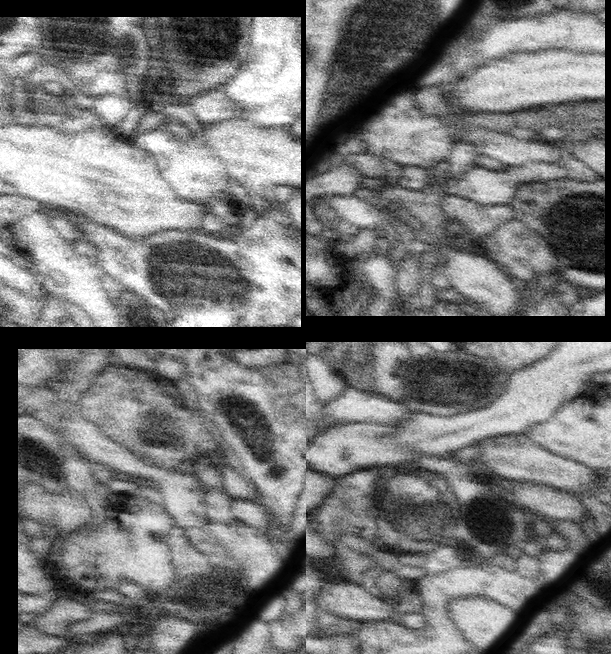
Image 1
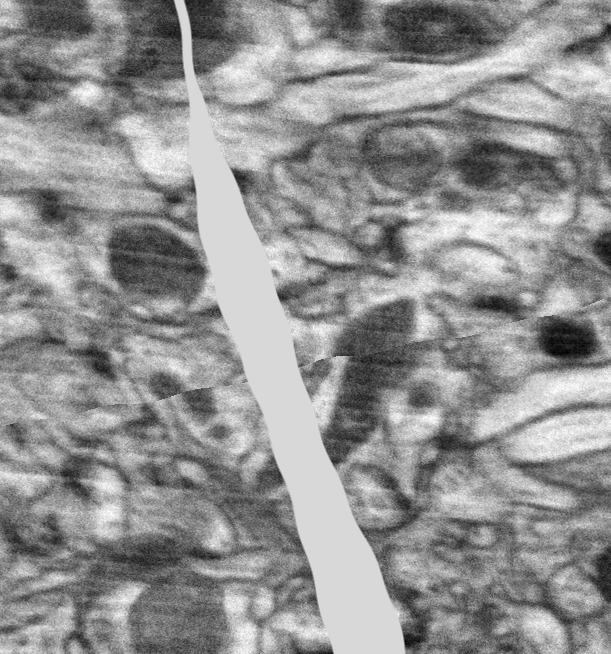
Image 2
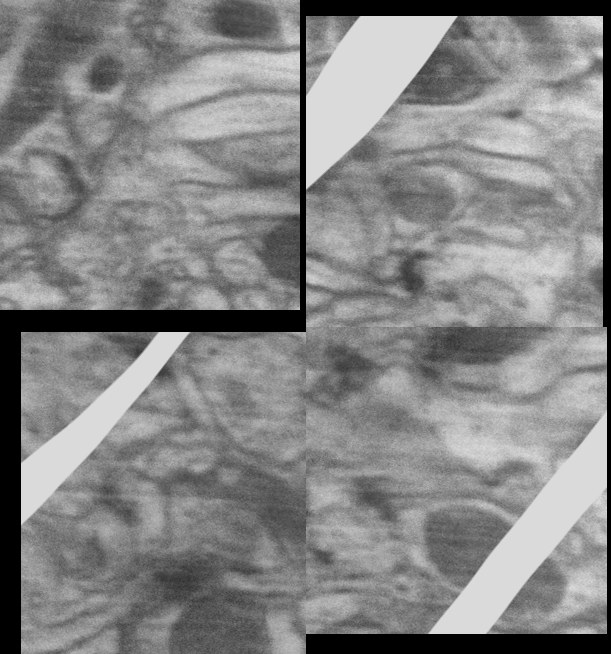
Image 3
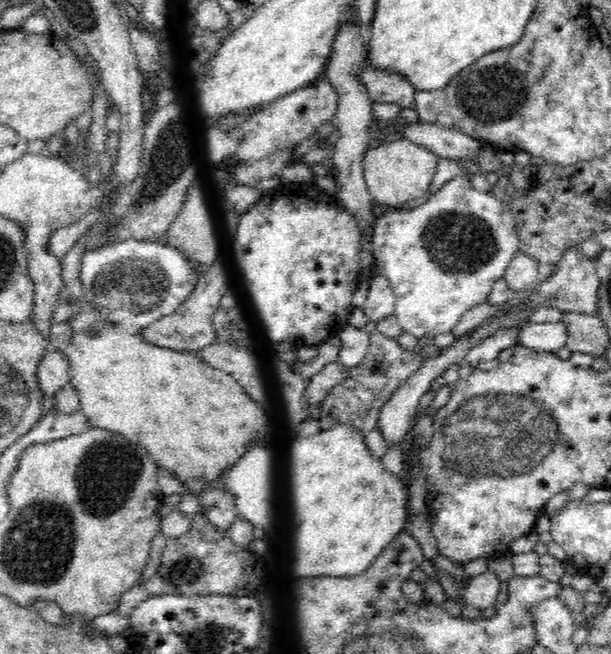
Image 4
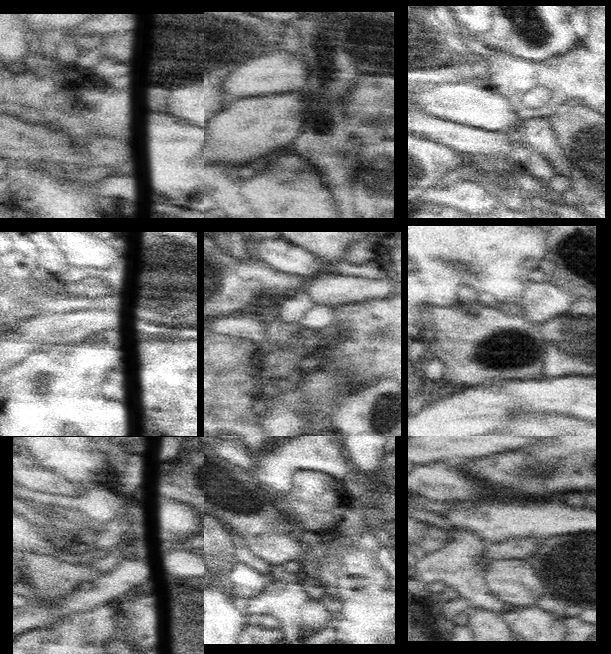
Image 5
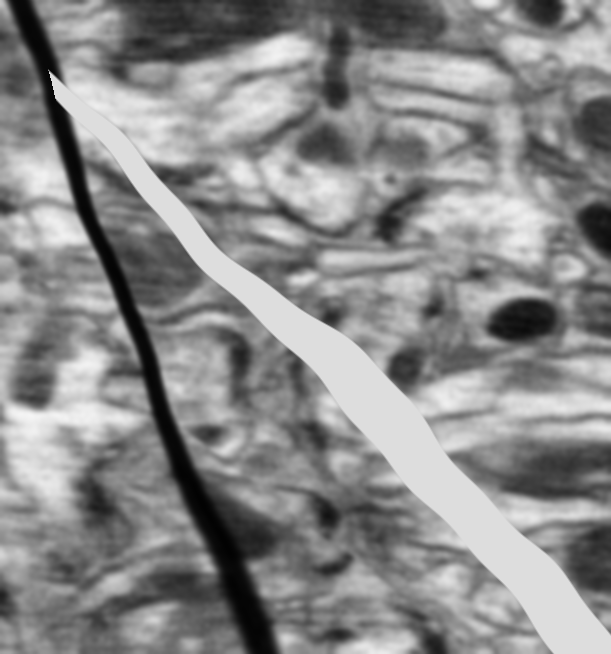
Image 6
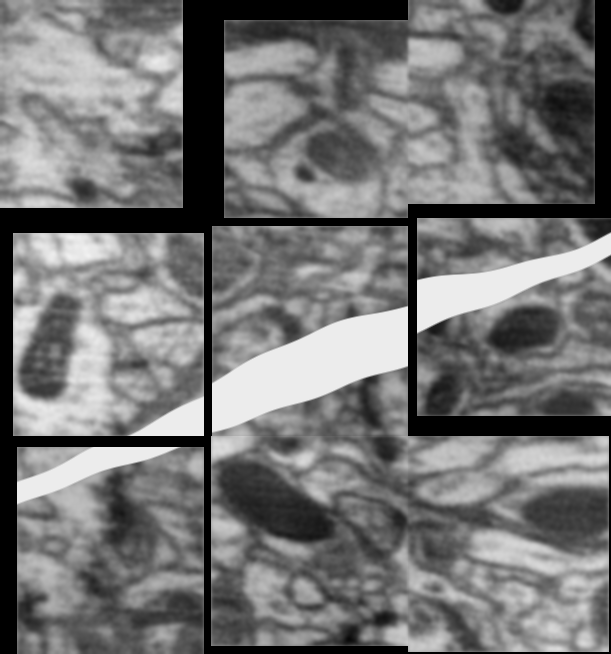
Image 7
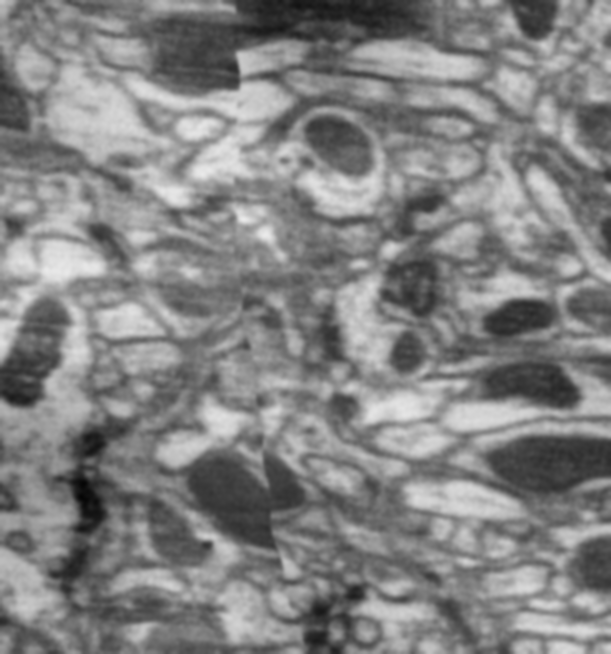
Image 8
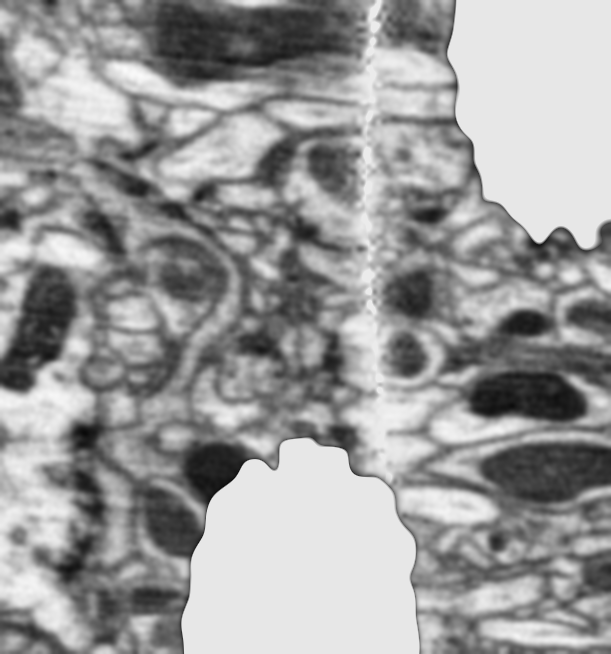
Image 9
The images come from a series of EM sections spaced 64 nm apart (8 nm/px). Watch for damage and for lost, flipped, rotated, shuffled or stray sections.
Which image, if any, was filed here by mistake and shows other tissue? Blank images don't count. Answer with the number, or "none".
4

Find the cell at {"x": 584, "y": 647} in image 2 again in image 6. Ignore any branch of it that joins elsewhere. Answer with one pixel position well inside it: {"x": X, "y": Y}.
{"x": 536, "y": 651}

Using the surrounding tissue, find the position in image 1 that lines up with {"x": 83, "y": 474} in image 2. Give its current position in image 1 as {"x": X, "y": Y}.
{"x": 125, "y": 509}

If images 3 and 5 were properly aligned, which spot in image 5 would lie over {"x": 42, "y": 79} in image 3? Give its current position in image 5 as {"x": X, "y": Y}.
{"x": 320, "y": 421}

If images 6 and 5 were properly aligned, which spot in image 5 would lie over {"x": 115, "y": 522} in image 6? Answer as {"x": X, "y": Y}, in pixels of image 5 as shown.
{"x": 135, "y": 509}

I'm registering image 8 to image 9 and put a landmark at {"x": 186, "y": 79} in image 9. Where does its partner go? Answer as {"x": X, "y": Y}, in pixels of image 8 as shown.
{"x": 187, "y": 89}

